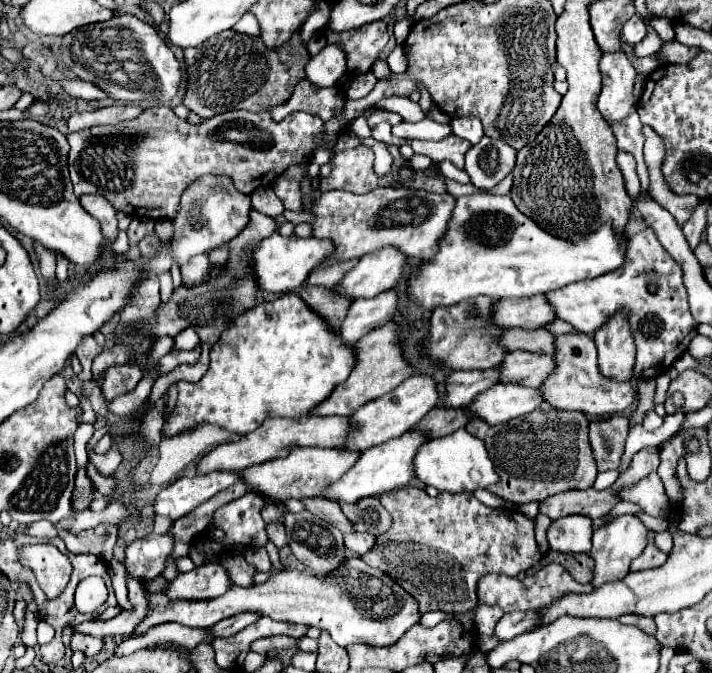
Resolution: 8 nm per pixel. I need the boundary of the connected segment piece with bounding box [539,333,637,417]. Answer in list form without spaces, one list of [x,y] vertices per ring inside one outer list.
[[[567,333],[555,337],[555,369],[539,385],[543,401],[557,411],[581,411],[585,415],[607,417],[633,405],[637,399],[633,387],[627,381],[615,381],[599,371],[597,347],[587,333]]]

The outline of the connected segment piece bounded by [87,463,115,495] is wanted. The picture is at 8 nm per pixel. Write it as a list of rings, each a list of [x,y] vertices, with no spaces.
[[[91,463],[87,465],[87,477],[91,479],[91,483],[93,483],[93,487],[95,487],[97,493],[101,493],[101,495],[113,495],[113,491],[115,491],[115,479],[113,477],[99,475],[97,469]]]

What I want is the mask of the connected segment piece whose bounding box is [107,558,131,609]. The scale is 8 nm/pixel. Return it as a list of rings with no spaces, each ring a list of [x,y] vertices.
[[[113,558],[107,563],[107,572],[111,578],[118,604],[121,605],[121,607],[125,607],[125,609],[131,609],[131,603],[126,590],[126,571],[124,565]]]

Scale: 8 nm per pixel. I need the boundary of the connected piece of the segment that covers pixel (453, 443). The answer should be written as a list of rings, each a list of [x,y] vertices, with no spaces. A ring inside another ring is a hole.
[[[457,429],[451,435],[423,443],[413,459],[413,473],[423,485],[433,485],[439,491],[449,493],[473,493],[475,489],[487,489],[497,483],[497,473],[485,445],[465,429]]]

